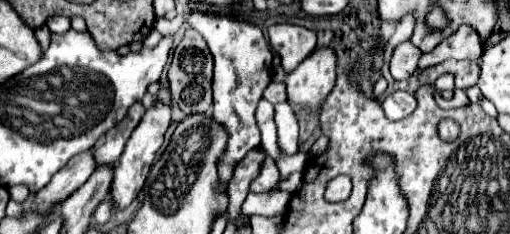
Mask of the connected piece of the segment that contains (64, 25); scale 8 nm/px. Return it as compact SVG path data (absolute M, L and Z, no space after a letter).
M53 16L53 18L49 18L47 26L49 26L51 32L57 32L57 34L63 34L63 32L67 32L71 28L69 18L65 18L65 16Z

